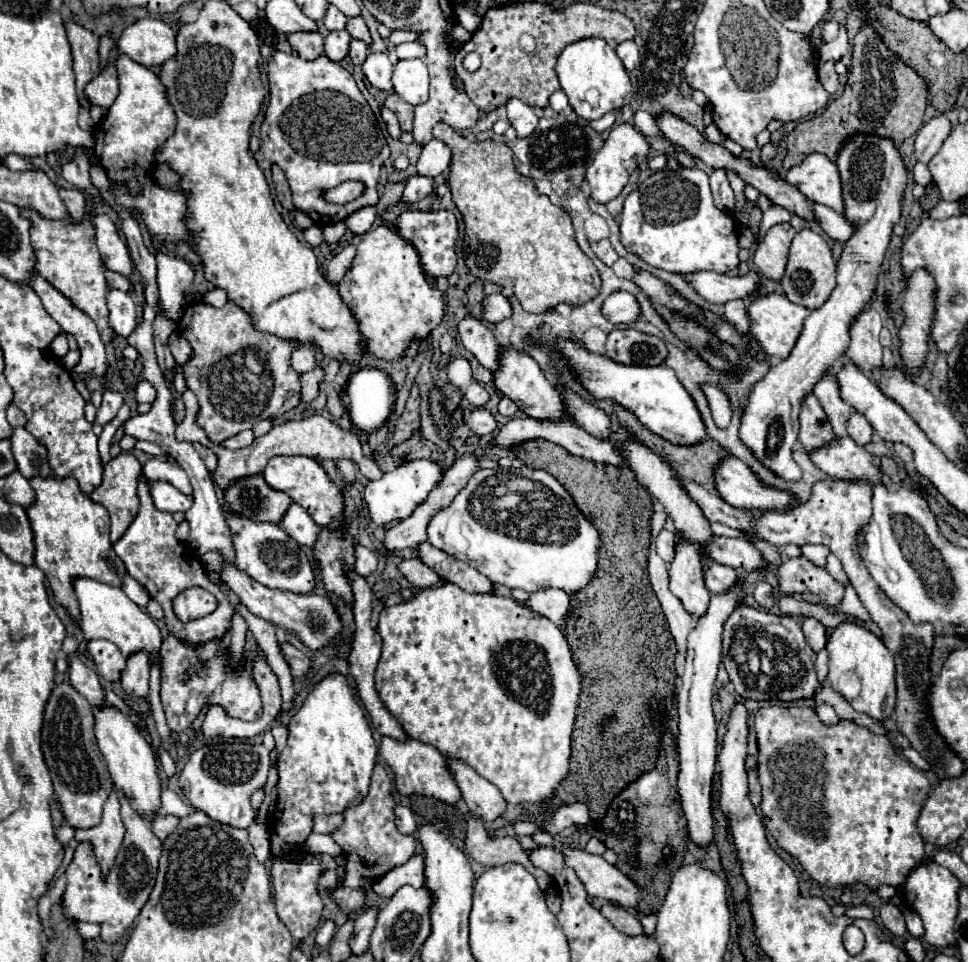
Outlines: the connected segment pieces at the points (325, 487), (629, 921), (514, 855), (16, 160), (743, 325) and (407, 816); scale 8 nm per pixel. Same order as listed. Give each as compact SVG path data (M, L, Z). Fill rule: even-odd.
M274 456L264 468L264 480L270 488L286 492L300 504L320 528L332 528L332 520L344 516L344 494L326 474L324 466L308 456Z
M604 904L600 908L600 912L612 922L612 926L622 932L622 934L628 934L628 936L638 936L642 934L642 926L640 926L640 920L634 912L630 910L624 910L616 904Z
M470 818L466 824L466 838L464 838L464 852L478 864L482 866L498 866L498 864L506 864L506 862L518 862L522 864L528 872L534 874L534 878L538 880L538 886L542 890L550 890L552 888L552 880L546 872L542 872L540 868L534 868L528 860L528 854L522 850L520 842L512 836L504 836L498 838L494 842L488 840L488 832L484 830L484 824L478 818Z
M8 154L8 156L4 156L2 158L2 162L10 168L10 170L14 170L14 172L26 172L26 170L40 170L36 164L32 164L30 160L26 160L26 158L22 158L22 156L18 156L18 154Z
M732 300L732 302L726 302L724 304L724 316L726 320L736 326L738 332L746 334L748 332L748 316L746 316L746 306L744 306L744 300Z
M396 806L396 828L402 834L412 834L416 830L416 820L410 808L406 806Z

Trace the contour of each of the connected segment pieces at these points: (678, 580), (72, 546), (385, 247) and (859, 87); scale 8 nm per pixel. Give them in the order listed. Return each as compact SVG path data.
M678 538L676 558L670 564L670 592L678 596L692 616L706 614L712 594L704 586L702 562L698 548Z
M32 478L30 480L36 502L26 510L36 544L36 566L46 574L54 598L68 610L74 624L80 620L78 600L74 592L76 578L92 578L108 582L110 586L122 586L128 574L124 562L116 556L110 542L110 516L106 508L94 504L80 488L74 478Z
M384 224L370 230L360 240L354 264L350 266L350 270L340 282L340 296L352 308L360 324L360 332L368 340L368 352L382 360L398 360L414 336L426 338L442 322L444 308L446 308L444 294L428 282L420 266L420 256L416 248L408 240L404 240L398 232L386 228Z
M864 26L854 38L854 60L844 94L830 102L822 114L804 120L788 134L788 154L784 158L784 168L788 170L800 164L810 152L824 152L830 160L836 160L840 144L848 134L854 132L874 132L878 136L888 136L896 142L896 146L902 146L904 138L912 136L924 124L924 108L928 106L926 92L926 82L910 66L894 56L870 26Z

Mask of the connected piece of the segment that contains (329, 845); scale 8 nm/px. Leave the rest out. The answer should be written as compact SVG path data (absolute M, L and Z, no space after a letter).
M312 834L306 840L306 848L312 852L322 852L322 854L330 854L330 856L342 854L342 848L332 840L330 834Z

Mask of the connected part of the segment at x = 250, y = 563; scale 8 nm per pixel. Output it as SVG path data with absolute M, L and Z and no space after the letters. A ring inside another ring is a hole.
M226 510L226 518L234 536L234 550L236 550L234 564L240 570L244 570L248 576L252 576L256 582L260 582L266 588L308 594L316 586L314 570L306 552L278 524L252 522L252 520L232 514L230 510Z

